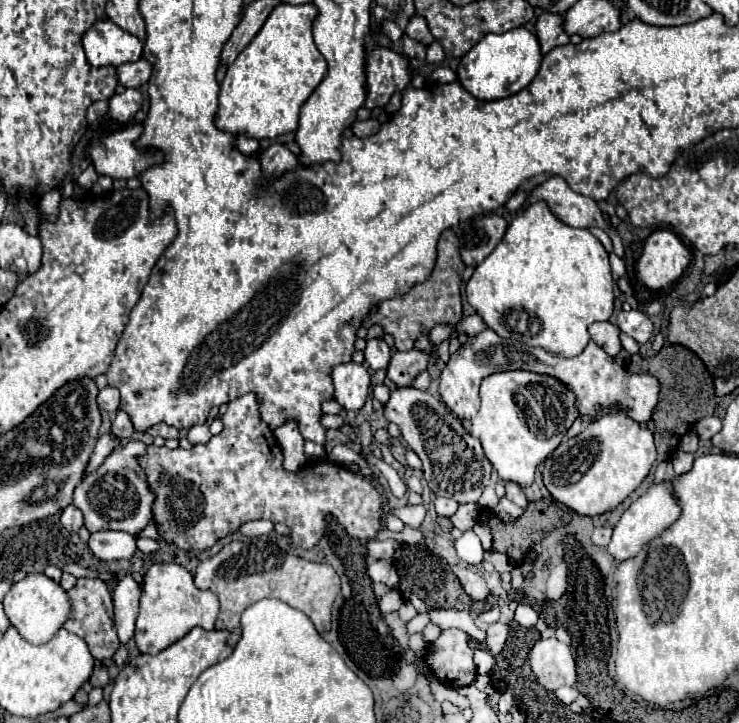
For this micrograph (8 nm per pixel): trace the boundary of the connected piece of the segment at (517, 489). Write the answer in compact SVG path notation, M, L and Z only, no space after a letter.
M506 482L506 498L508 498L508 500L512 500L514 504L522 506L522 508L526 508L526 504L528 504L528 500L526 500L526 496L524 496L524 490L522 490L522 486L518 486L516 482Z

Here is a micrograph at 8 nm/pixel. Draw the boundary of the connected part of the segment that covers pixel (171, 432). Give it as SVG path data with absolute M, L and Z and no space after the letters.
M158 424L158 426L154 426L154 428L150 428L148 430L148 434L152 434L152 436L162 436L162 438L180 438L178 436L178 430L176 428L172 428L172 426L166 426L166 424Z

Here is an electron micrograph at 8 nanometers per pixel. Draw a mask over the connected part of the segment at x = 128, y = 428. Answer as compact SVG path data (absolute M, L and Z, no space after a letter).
M118 410L114 422L112 422L112 428L110 428L110 434L118 440L124 440L124 438L130 438L134 434L134 426L132 422L128 420L128 414L124 410Z

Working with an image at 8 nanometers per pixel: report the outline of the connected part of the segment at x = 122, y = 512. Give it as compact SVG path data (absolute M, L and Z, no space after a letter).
M132 440L126 446L114 448L114 452L104 460L104 464L78 484L78 488L74 490L72 504L82 510L84 526L90 534L100 530L118 530L128 532L136 538L150 522L154 522L154 492L150 492L150 486L146 484L146 474L140 466L140 458L144 454L146 444L140 440Z

